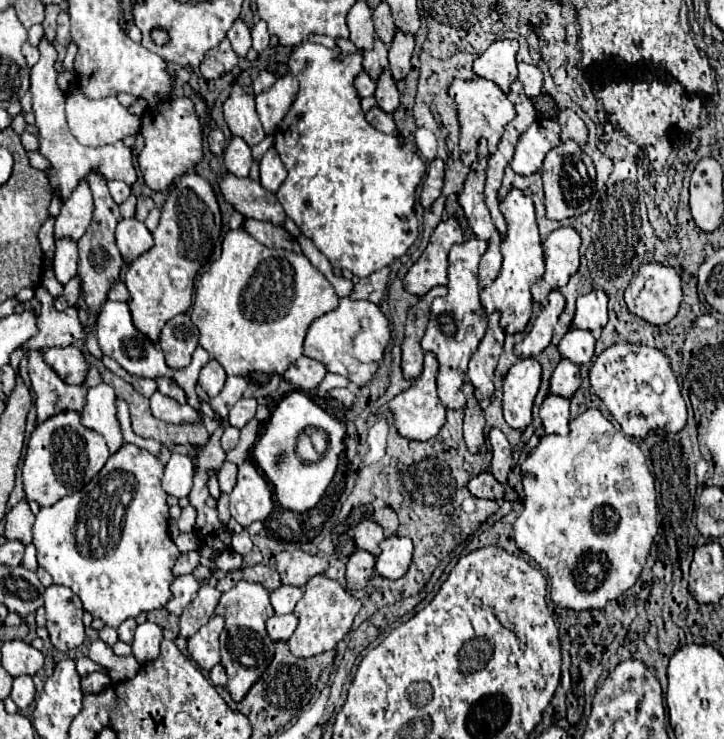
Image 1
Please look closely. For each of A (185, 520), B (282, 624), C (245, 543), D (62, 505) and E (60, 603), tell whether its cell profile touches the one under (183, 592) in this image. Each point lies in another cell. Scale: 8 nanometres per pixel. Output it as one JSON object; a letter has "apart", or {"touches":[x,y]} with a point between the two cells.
{"A":"apart","B":"apart","C":"apart","D":{"touches":[170,592]},"E":"apart"}

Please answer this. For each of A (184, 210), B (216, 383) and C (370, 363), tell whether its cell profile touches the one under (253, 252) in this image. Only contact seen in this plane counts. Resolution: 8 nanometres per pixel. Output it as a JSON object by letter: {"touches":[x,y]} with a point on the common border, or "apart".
{"A":{"touches":[194,288]},"B":{"touches":[221,365]},"C":{"touches":[313,320]}}

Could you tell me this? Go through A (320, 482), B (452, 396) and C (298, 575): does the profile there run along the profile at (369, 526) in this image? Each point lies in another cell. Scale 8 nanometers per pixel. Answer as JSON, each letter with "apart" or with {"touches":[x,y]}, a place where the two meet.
{"A":"apart","B":"apart","C":"apart"}

